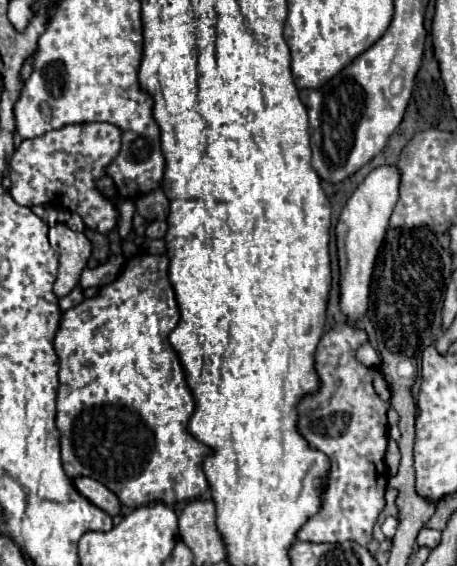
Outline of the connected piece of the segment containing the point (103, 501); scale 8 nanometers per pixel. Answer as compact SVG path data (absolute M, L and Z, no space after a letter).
M78 477L74 481L74 485L80 491L80 495L84 495L96 507L100 507L102 511L106 511L110 517L120 515L120 501L118 501L118 497L110 489L106 489L104 485L100 485L98 481L92 481L90 477Z

